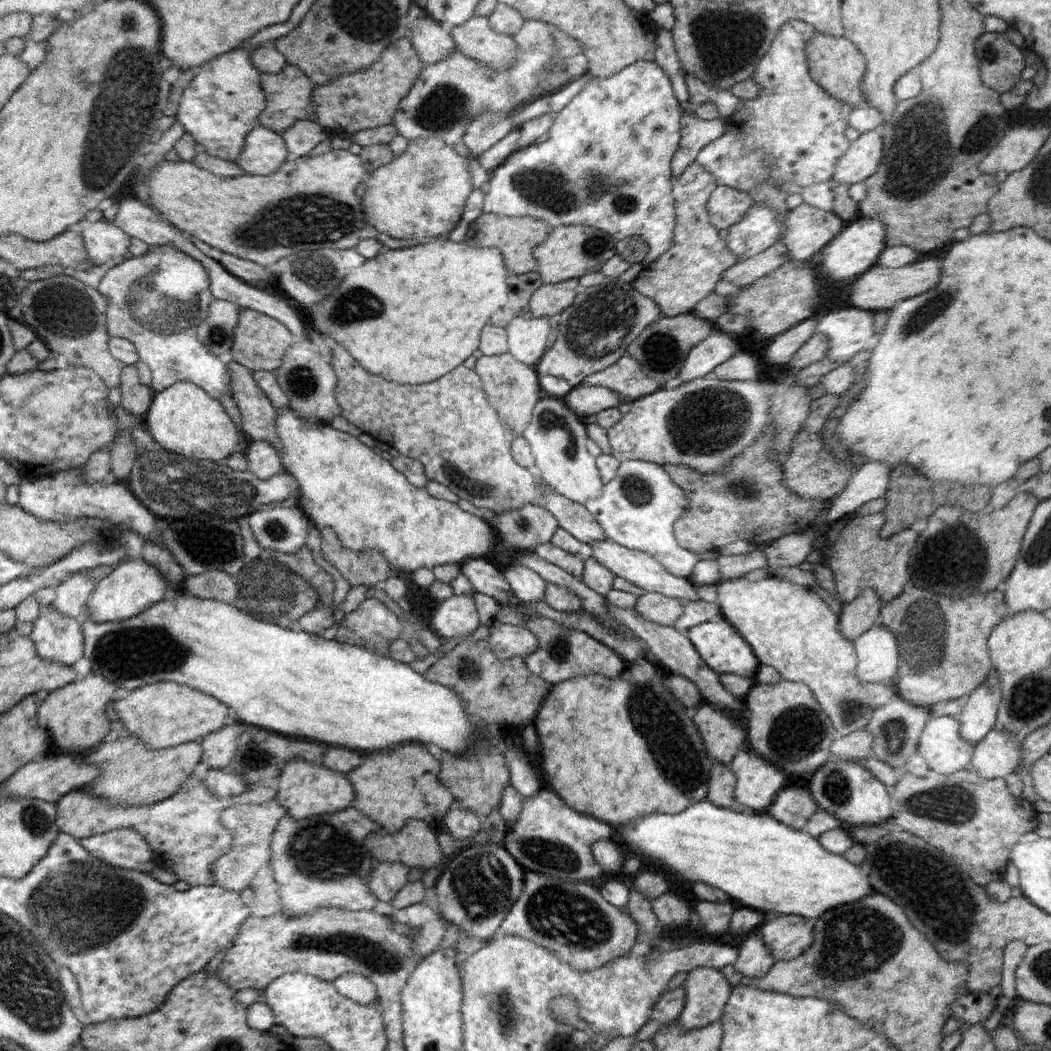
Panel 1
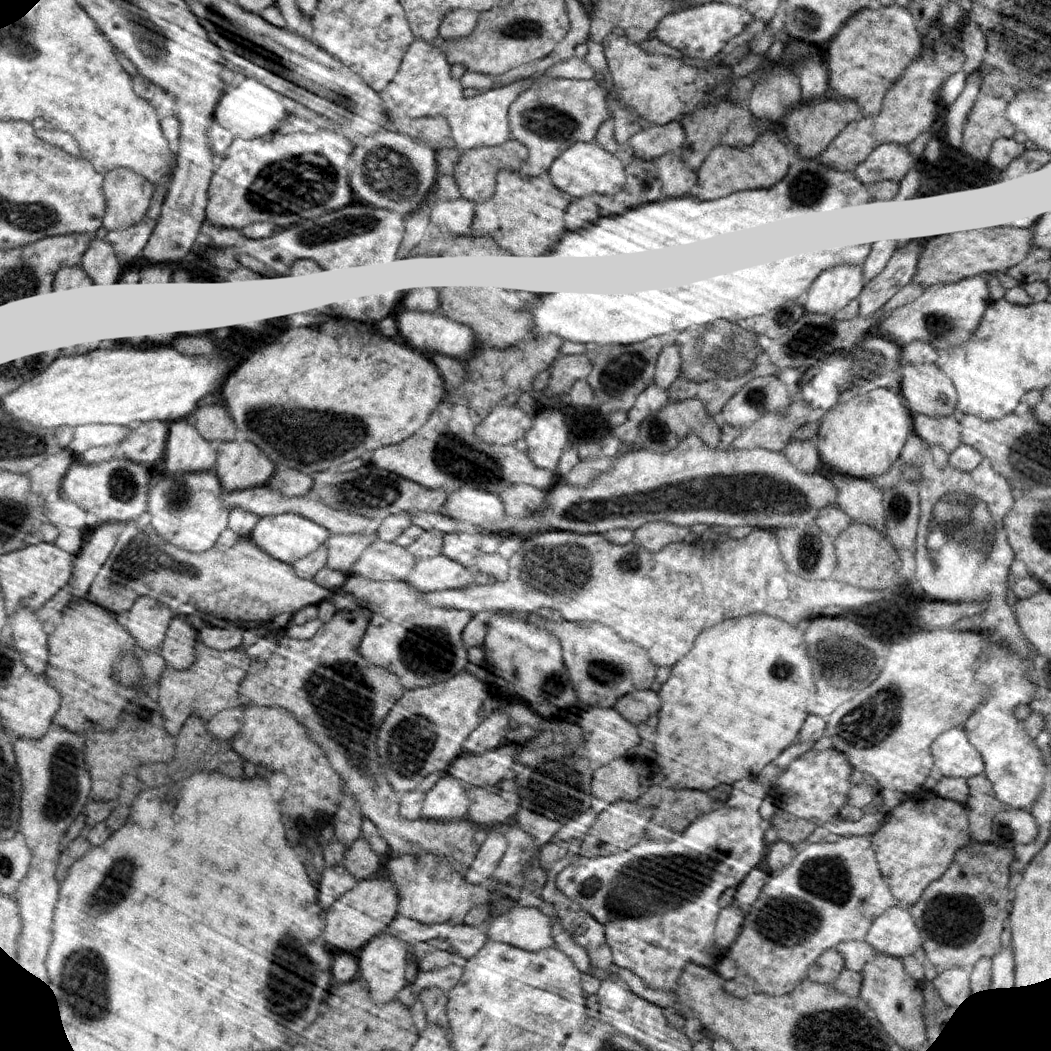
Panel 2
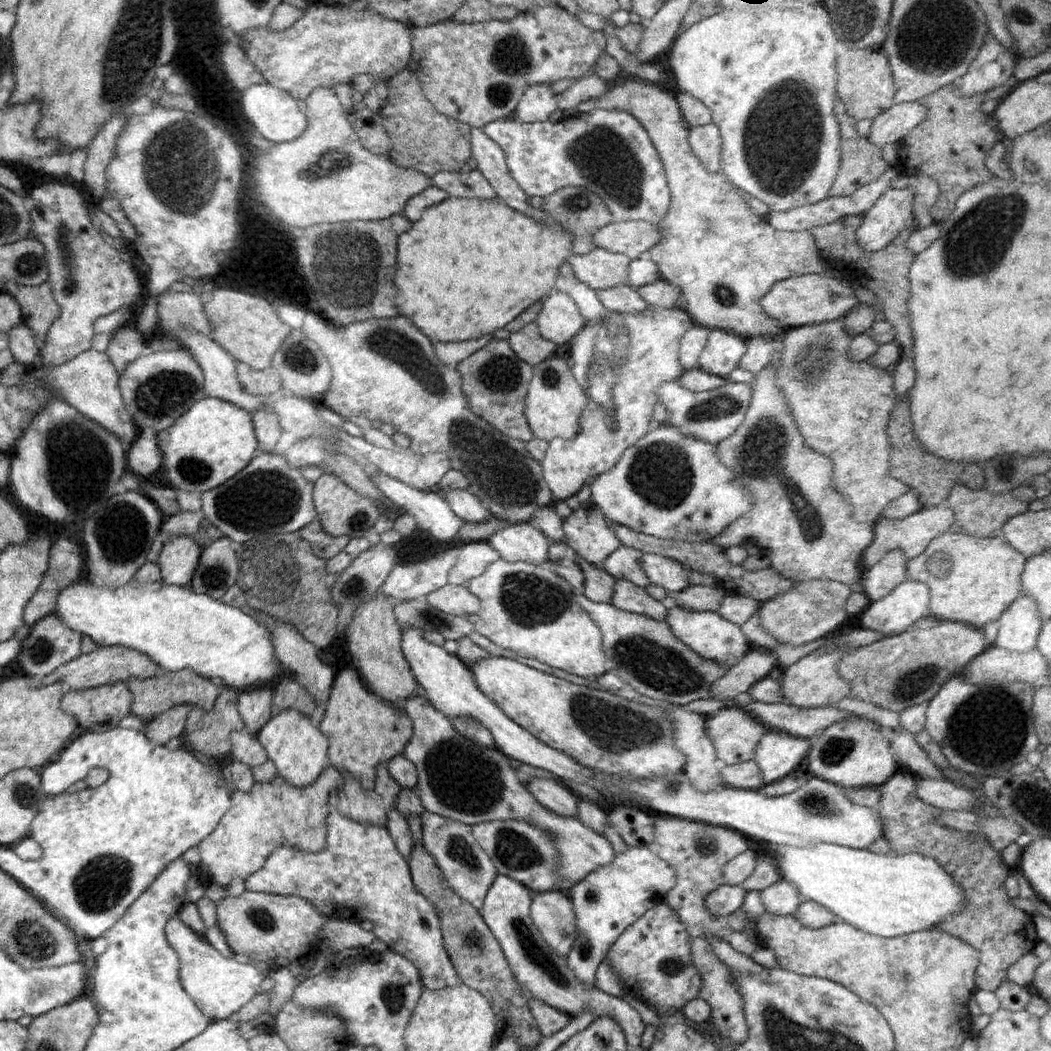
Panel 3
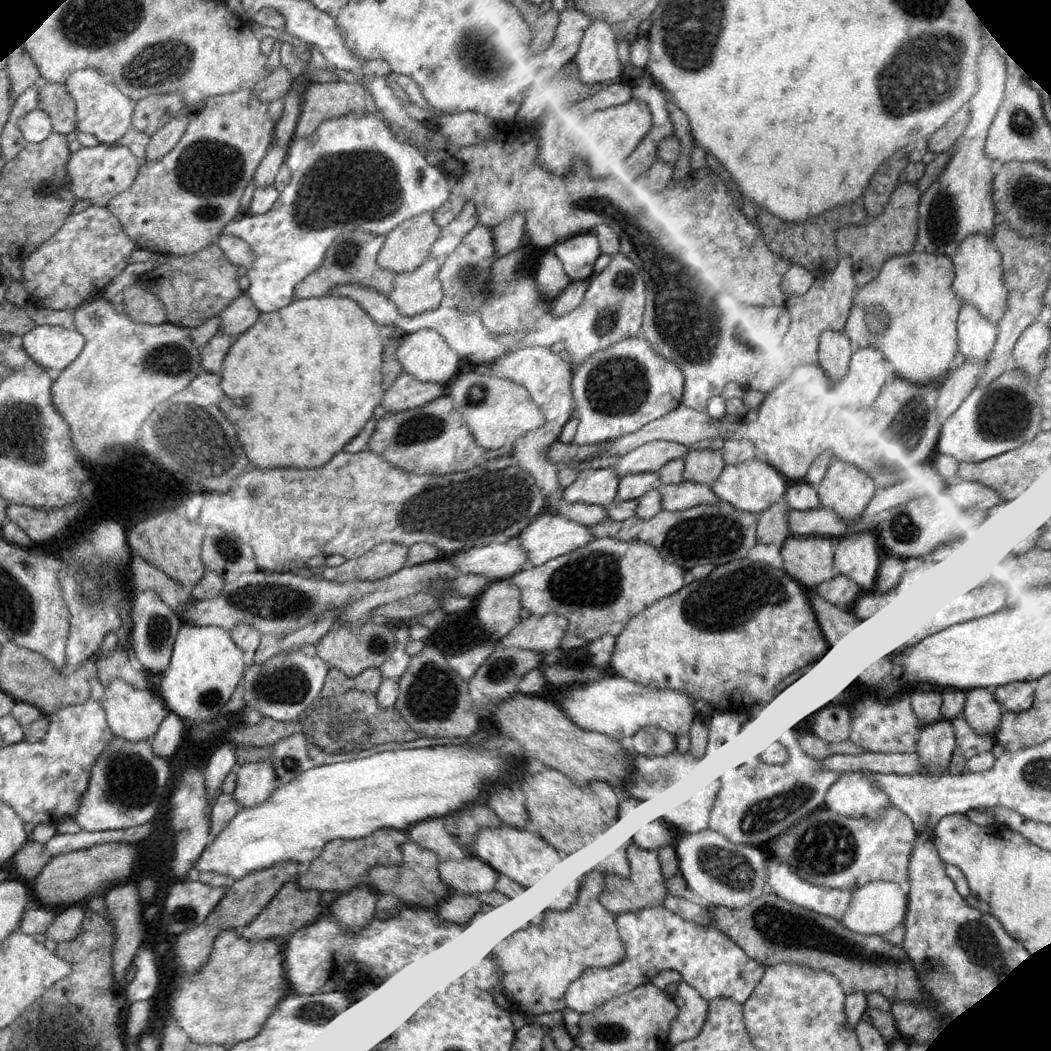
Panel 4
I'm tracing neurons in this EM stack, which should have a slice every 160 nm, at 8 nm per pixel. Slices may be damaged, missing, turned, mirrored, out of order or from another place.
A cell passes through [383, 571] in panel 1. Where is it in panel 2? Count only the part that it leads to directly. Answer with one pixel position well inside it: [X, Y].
[661, 430]

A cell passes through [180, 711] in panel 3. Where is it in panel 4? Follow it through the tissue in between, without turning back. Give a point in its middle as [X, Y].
[354, 910]

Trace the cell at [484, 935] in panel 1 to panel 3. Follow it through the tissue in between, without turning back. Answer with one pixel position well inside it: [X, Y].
[468, 870]

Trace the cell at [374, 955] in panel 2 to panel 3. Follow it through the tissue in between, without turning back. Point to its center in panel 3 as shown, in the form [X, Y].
[893, 213]

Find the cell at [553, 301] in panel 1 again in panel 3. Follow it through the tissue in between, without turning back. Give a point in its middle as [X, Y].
[601, 269]

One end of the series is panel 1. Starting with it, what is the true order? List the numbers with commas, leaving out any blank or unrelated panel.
1, 2, 4, 3

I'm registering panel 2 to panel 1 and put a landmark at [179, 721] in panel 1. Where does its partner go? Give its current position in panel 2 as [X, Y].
[725, 160]

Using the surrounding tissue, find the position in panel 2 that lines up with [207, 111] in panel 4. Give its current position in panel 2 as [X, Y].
[786, 980]

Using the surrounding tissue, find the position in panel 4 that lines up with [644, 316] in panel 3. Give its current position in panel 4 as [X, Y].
[496, 278]

